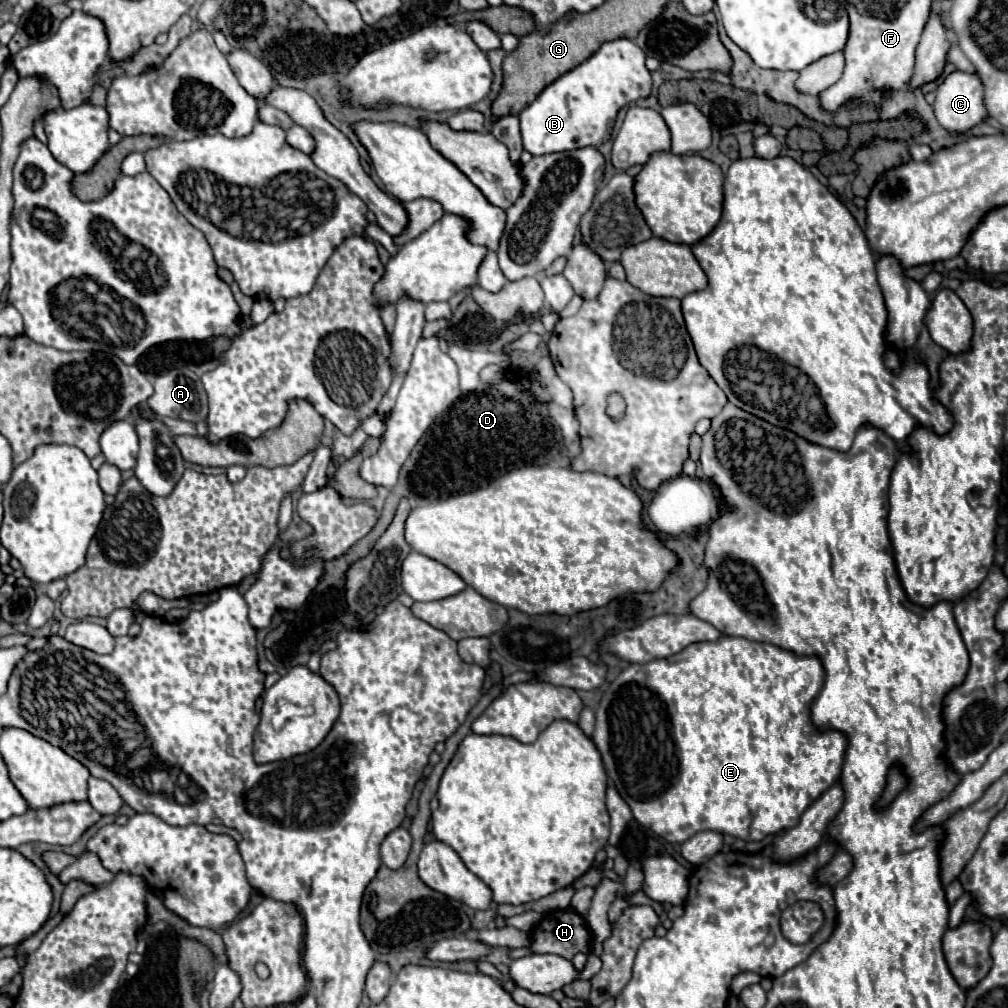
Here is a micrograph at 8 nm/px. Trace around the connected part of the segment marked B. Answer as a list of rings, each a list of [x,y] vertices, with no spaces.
[[[619,38],[619,40],[605,42],[599,48],[599,52],[595,52],[591,58],[587,58],[583,64],[575,66],[561,78],[557,78],[529,106],[521,110],[519,120],[521,120],[523,148],[531,152],[533,156],[549,154],[549,152],[567,152],[567,150],[577,150],[585,146],[599,148],[611,138],[617,112],[629,102],[647,98],[651,94],[651,86],[653,86],[651,72],[647,72],[645,68],[645,52],[633,40]]]

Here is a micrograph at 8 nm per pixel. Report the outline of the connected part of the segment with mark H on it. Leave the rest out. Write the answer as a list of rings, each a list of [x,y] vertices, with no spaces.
[[[575,908],[555,910],[529,932],[531,952],[549,952],[571,960],[577,952],[591,952],[591,932],[585,916]]]

